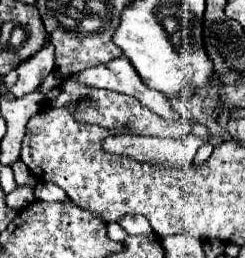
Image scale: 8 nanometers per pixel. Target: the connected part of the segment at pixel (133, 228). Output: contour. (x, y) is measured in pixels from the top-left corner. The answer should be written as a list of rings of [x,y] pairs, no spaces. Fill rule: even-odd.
[[[127,215],[127,217],[121,217],[117,221],[129,235],[147,235],[147,233],[153,233],[149,221],[143,217],[143,215]]]

